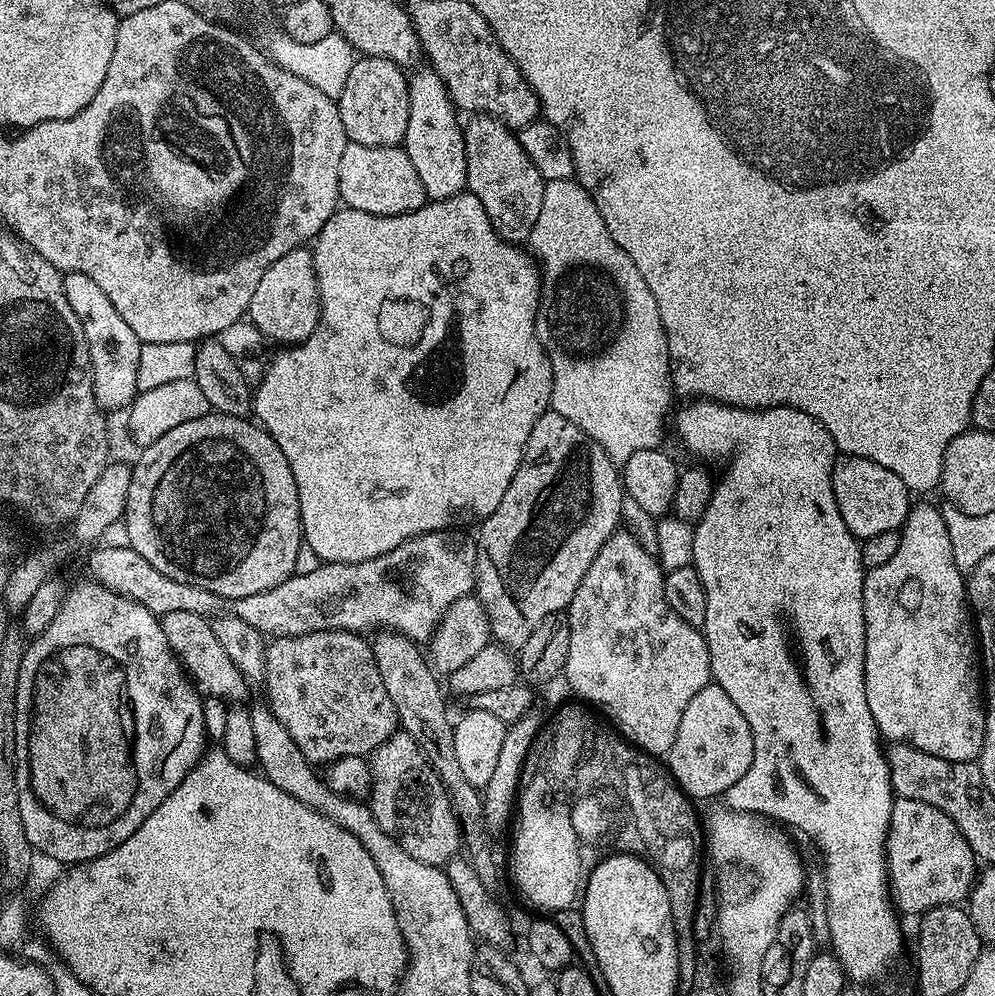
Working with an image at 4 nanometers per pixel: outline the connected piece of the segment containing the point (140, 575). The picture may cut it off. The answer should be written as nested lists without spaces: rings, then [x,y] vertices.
[[[445,530],[443,532],[427,532],[421,536],[402,542],[394,550],[382,554],[378,558],[370,558],[357,564],[321,563],[318,570],[305,576],[295,574],[283,580],[270,590],[262,590],[258,594],[250,594],[246,598],[227,600],[225,596],[214,594],[210,590],[202,590],[202,586],[190,586],[190,582],[178,582],[174,578],[166,578],[162,570],[150,566],[142,554],[138,554],[131,546],[124,548],[96,548],[88,556],[88,572],[95,583],[116,592],[120,596],[130,598],[155,616],[161,617],[174,610],[182,610],[189,614],[198,614],[205,618],[217,614],[227,614],[242,618],[242,622],[250,622],[254,630],[265,637],[279,638],[282,636],[301,636],[311,632],[359,632],[372,634],[377,630],[400,632],[406,638],[417,642],[431,641],[436,627],[442,622],[446,610],[458,602],[458,598],[469,595],[476,586],[476,541],[464,530]]]

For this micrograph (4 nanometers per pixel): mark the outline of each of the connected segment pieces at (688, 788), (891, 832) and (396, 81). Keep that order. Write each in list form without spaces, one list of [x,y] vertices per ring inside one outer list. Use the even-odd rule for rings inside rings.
[[[710,682],[690,698],[682,713],[678,734],[674,734],[674,746],[666,754],[666,768],[689,797],[708,800],[711,796],[723,797],[724,792],[750,770],[753,758],[754,738],[746,718],[742,718],[742,710],[734,706],[722,686]]]
[[[914,798],[893,799],[884,855],[888,865],[893,905],[897,913],[905,917],[906,915],[919,917],[940,904],[960,904],[967,901],[968,893],[976,883],[978,861],[972,852],[970,842],[962,838],[962,830],[958,830],[958,826],[954,826],[954,822],[949,816],[942,814],[942,810],[934,806],[926,806],[926,802],[918,802]]]
[[[360,56],[346,78],[346,86],[338,98],[342,126],[353,144],[362,146],[400,146],[404,143],[406,122],[408,121],[408,76],[405,69],[394,62],[377,56]]]

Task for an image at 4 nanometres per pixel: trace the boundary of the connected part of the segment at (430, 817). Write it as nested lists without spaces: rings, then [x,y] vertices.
[[[403,730],[397,731],[395,736],[370,753],[370,763],[370,807],[378,826],[382,826],[390,838],[397,840],[410,858],[437,866],[447,865],[462,848],[460,819],[452,811],[444,783],[428,765],[428,759],[420,752],[414,738],[407,736]]]

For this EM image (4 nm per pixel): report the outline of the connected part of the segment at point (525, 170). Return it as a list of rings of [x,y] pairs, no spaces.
[[[476,114],[463,125],[466,150],[467,191],[482,202],[494,230],[509,242],[527,241],[538,210],[542,210],[542,190],[546,181],[538,174],[538,166],[530,162],[522,150],[519,135],[493,116]]]

